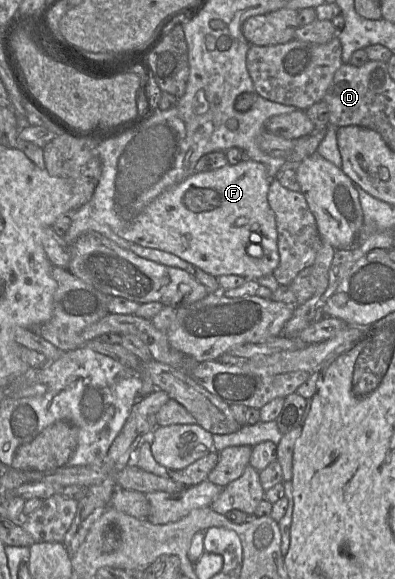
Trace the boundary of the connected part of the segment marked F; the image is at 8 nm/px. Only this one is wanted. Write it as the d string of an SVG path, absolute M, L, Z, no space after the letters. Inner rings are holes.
M252 159L212 171L195 172L147 205L124 231L122 238L140 246L172 253L215 277L234 274L256 280L273 274L280 257L275 214L268 202L272 179L268 176L266 166ZM250 243L257 243L262 247L261 257L252 257L247 253Z

